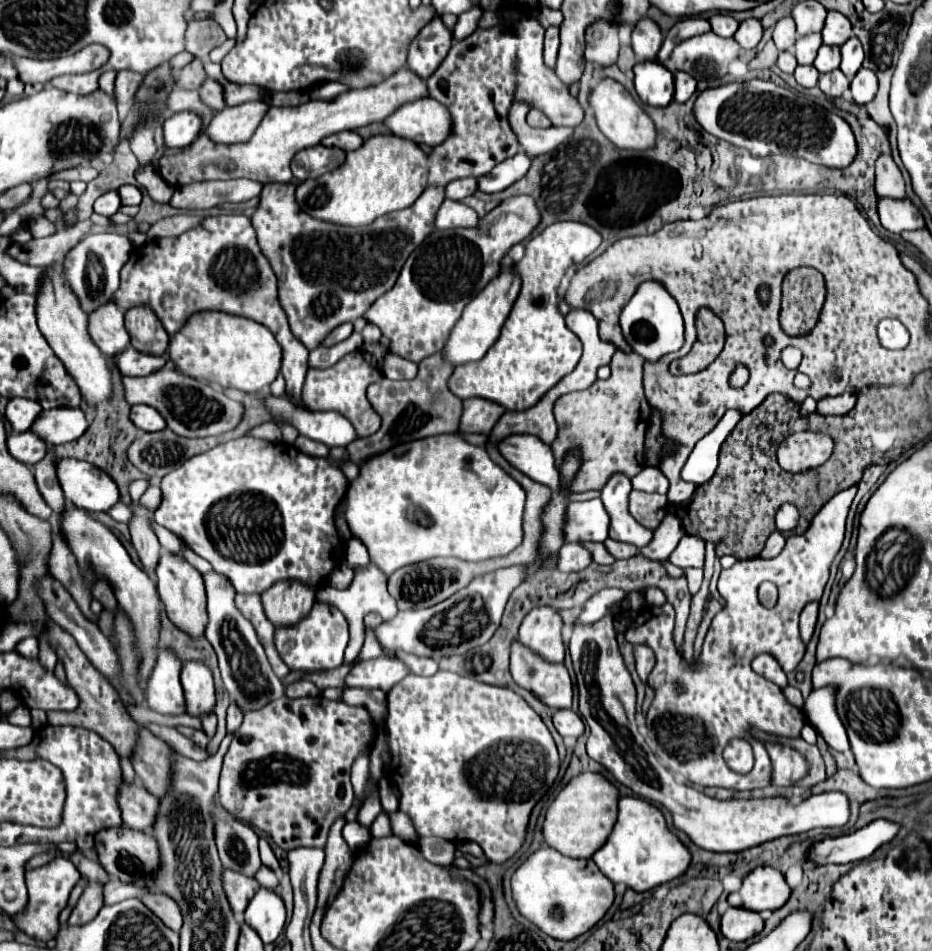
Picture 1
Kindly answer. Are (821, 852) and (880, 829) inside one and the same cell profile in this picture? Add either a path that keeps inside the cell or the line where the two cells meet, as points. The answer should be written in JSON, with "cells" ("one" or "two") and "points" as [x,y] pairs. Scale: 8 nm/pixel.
{"cells":"one","points":[[825,849]]}

